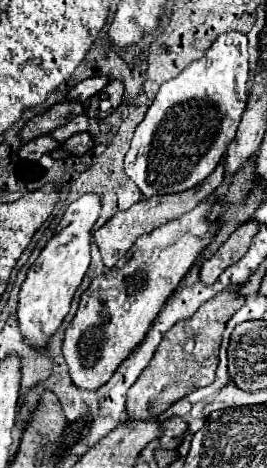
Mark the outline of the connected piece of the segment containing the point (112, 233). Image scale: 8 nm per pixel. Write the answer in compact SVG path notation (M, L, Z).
M224 163L218 165L218 169L214 169L214 173L202 185L198 185L198 189L188 189L186 193L178 193L178 195L158 195L158 197L142 199L136 205L132 205L128 211L118 211L106 225L102 225L98 231L94 231L94 243L100 249L104 265L108 269L112 269L116 265L116 261L136 243L138 237L154 231L156 227L168 223L168 221L184 215L192 207L196 207L200 201L204 201L206 197L210 197L216 191L216 187L222 183L222 179L224 179Z

